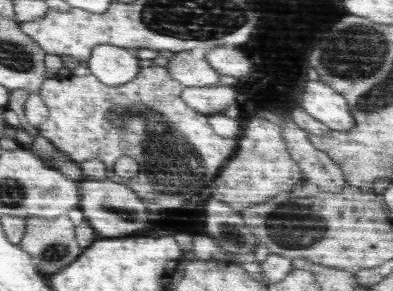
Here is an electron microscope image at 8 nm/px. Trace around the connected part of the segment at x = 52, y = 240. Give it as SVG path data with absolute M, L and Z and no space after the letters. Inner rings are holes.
M30 217L20 245L26 253L33 254L34 261L46 275L62 271L82 253L68 217Z

